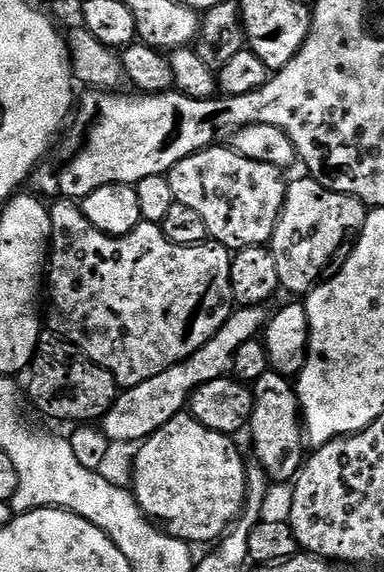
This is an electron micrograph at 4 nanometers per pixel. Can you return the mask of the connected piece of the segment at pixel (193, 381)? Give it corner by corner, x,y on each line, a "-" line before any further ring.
236,306
225,325
197,349
185,361
165,369
165,373
157,373
157,377
149,377
149,381
141,381
141,385
133,385
122,393
116,394
115,403
101,420
101,430
111,440
112,444
132,443
138,445
147,439
161,425
169,425
173,417
184,414
185,408
191,402
191,395
201,385
209,381
217,381
232,374
235,366
235,354
245,341
256,338
267,326
269,311
266,306
240,307

